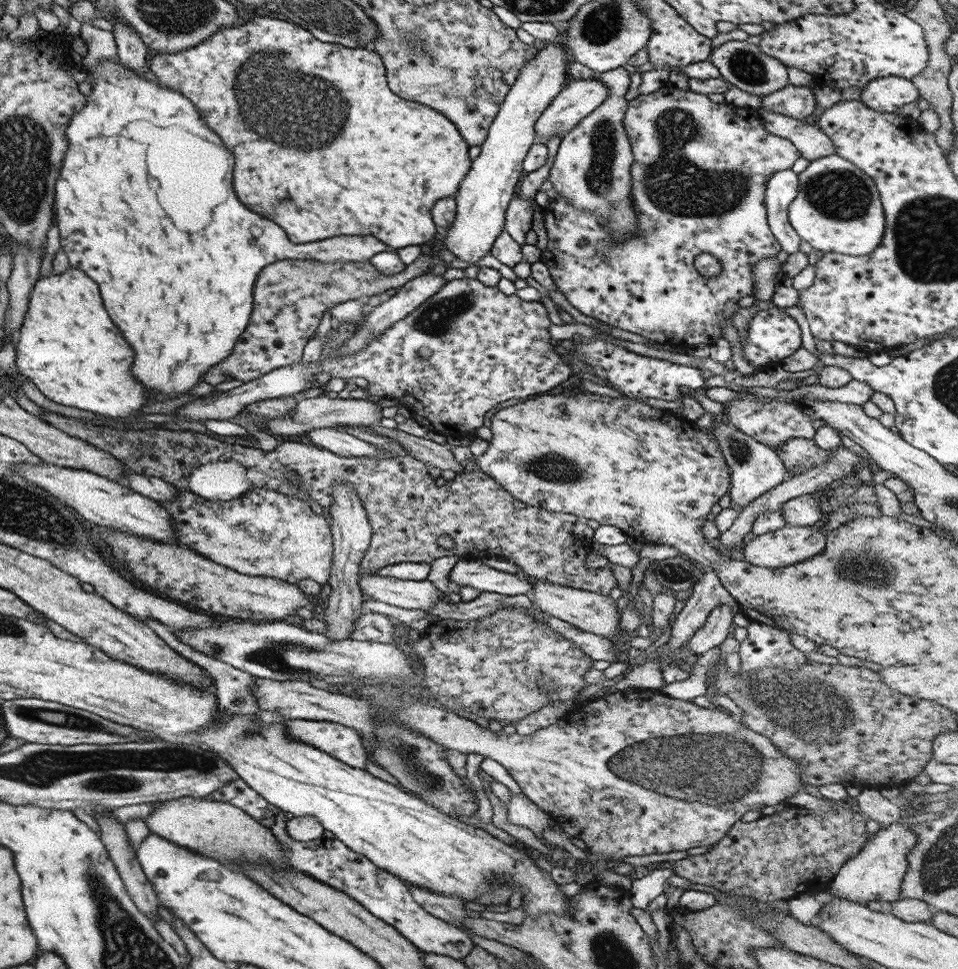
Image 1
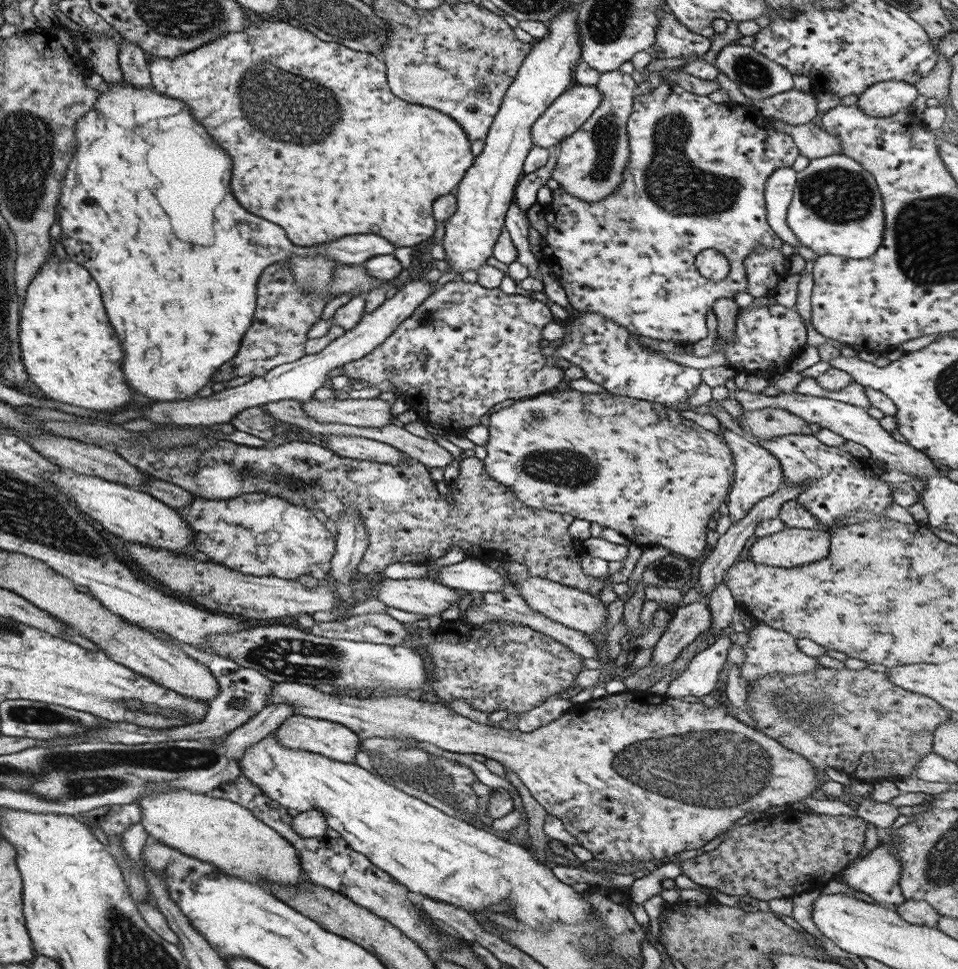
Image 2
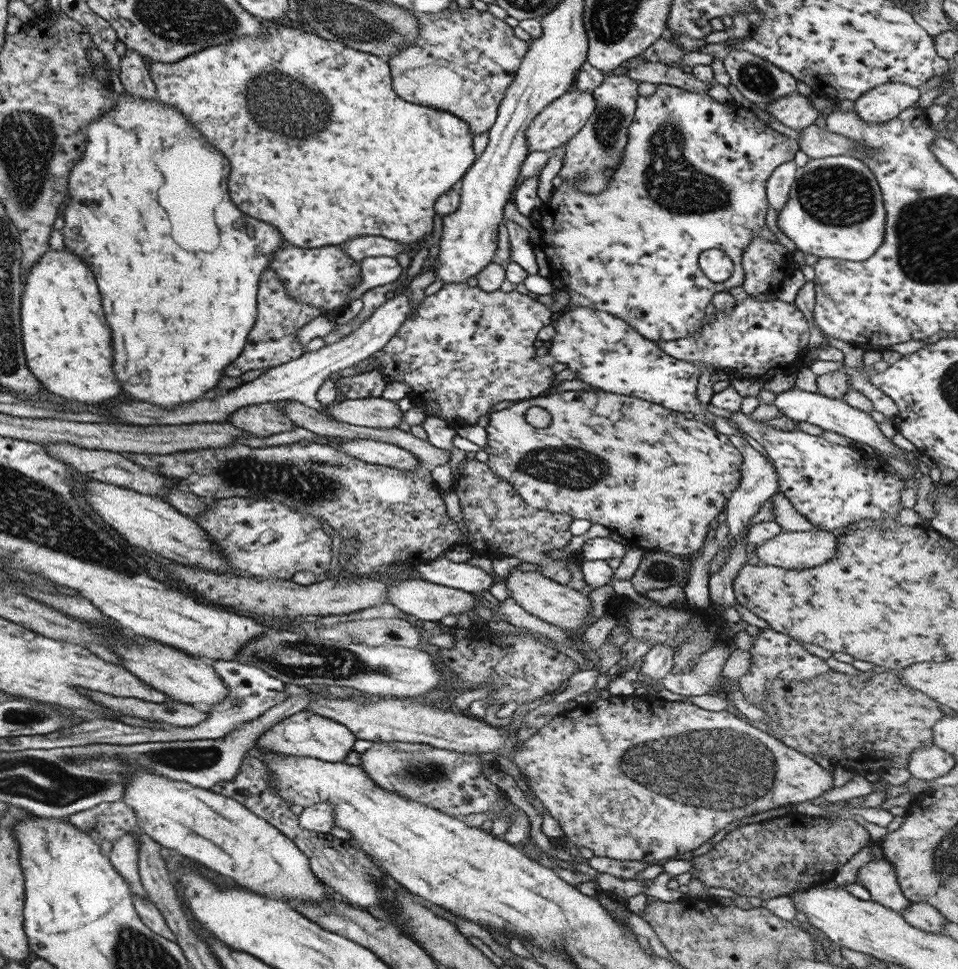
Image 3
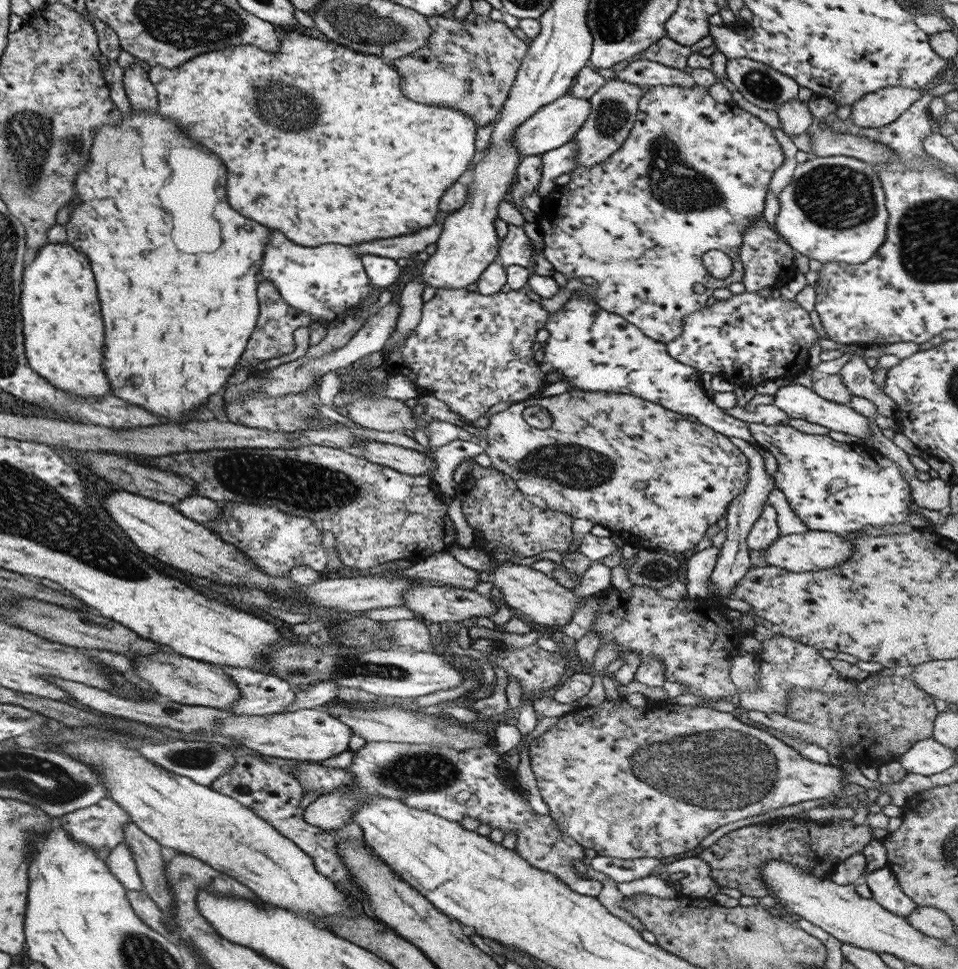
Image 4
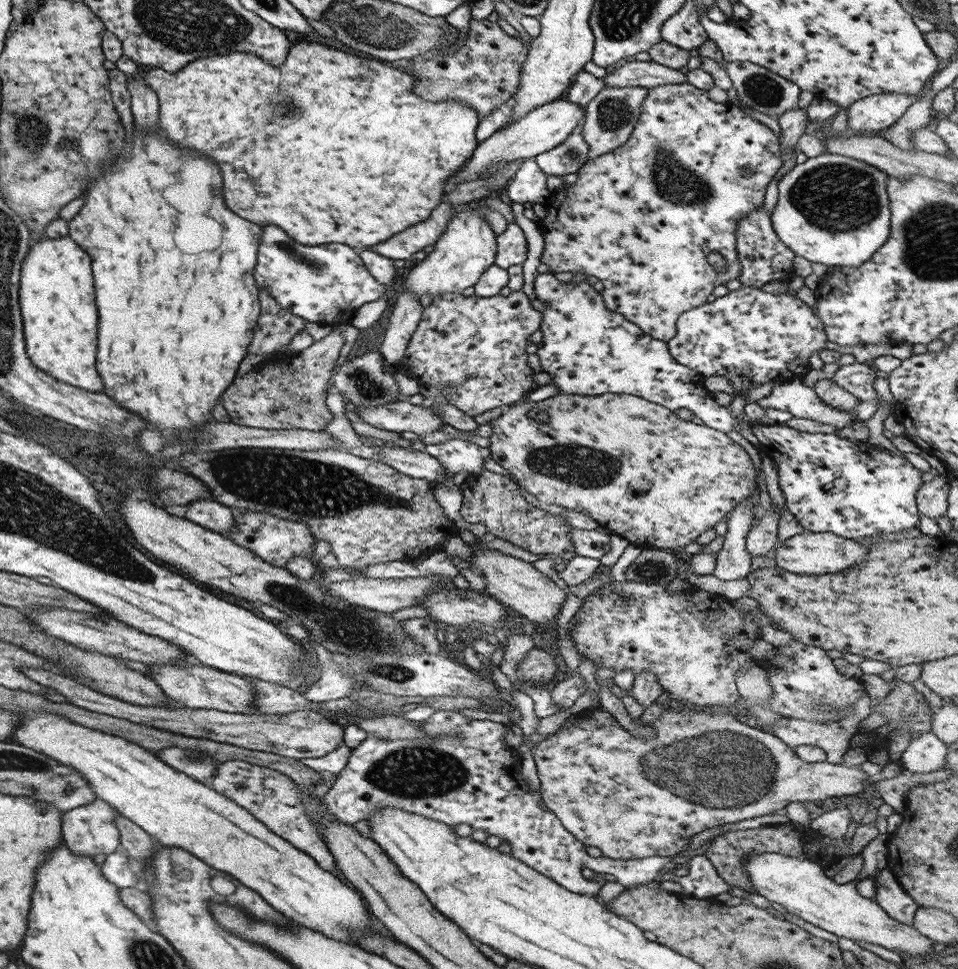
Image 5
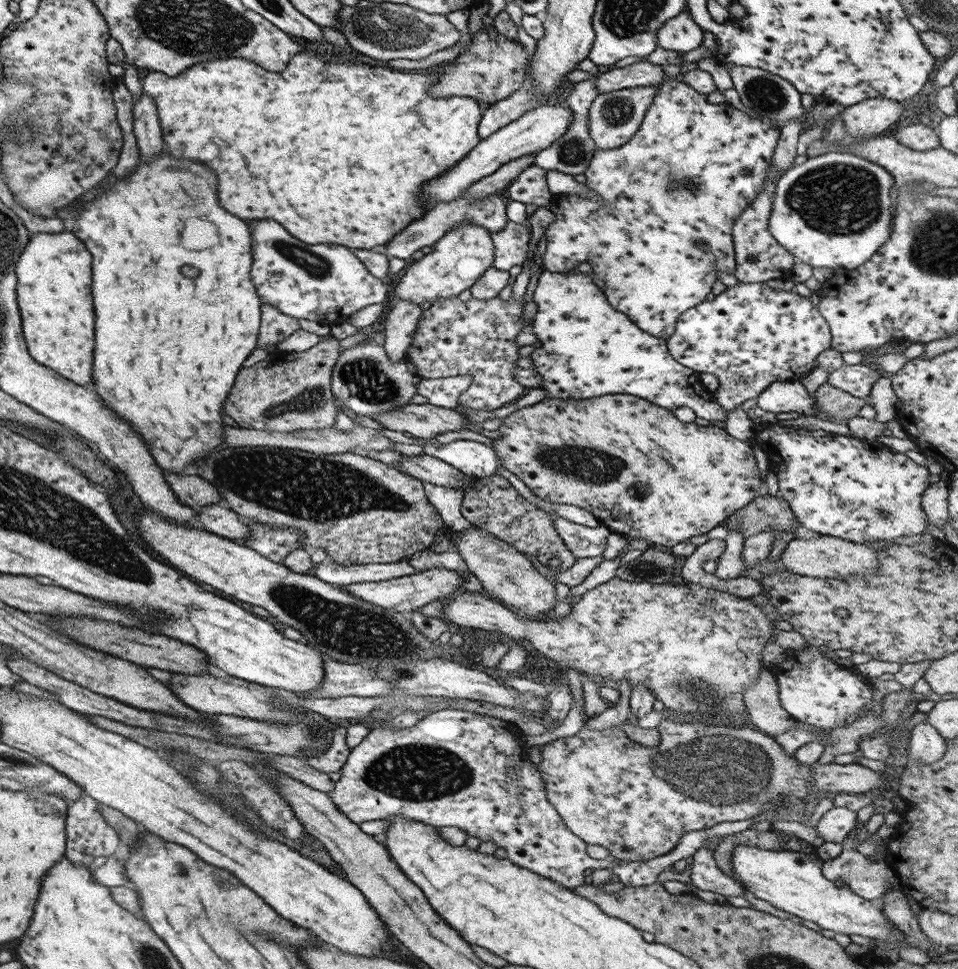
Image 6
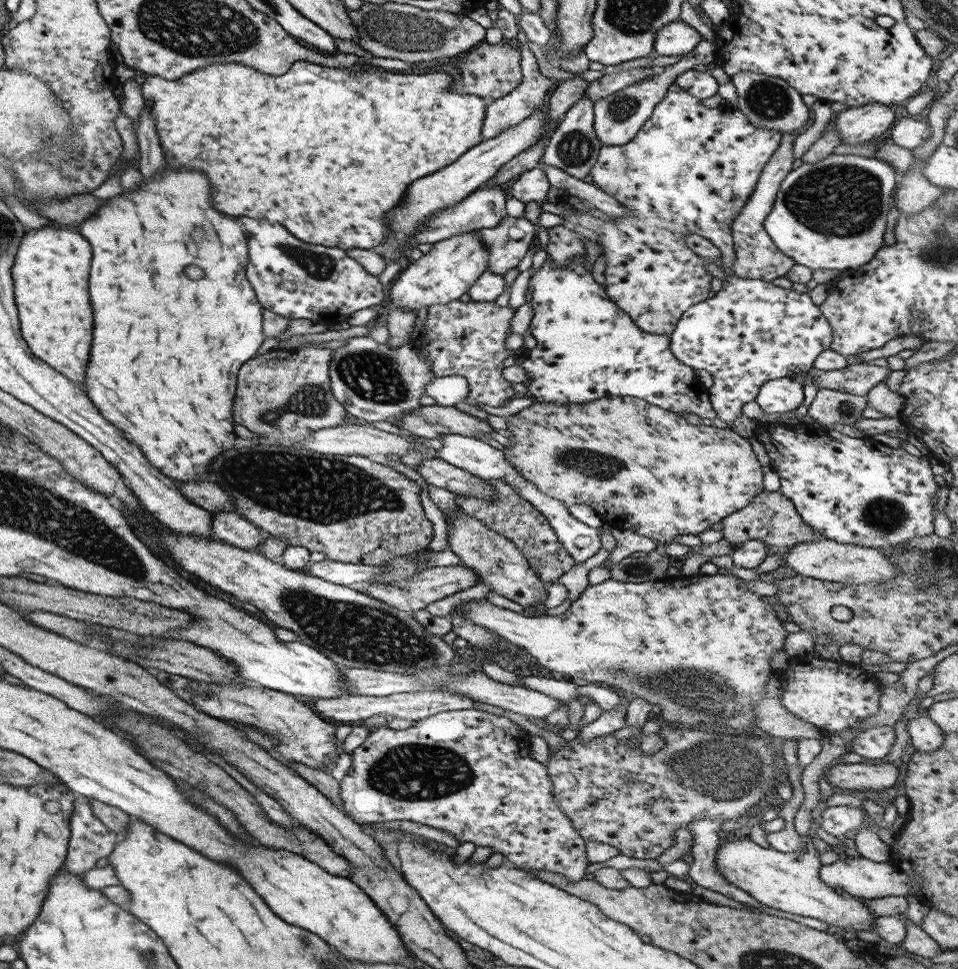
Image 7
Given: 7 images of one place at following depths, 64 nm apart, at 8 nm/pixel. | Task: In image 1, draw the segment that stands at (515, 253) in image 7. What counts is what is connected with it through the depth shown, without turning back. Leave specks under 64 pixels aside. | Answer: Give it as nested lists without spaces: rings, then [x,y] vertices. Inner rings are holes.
[[[515,195],[504,212],[505,232],[521,247],[525,244],[525,233],[531,228],[532,198],[519,198]]]

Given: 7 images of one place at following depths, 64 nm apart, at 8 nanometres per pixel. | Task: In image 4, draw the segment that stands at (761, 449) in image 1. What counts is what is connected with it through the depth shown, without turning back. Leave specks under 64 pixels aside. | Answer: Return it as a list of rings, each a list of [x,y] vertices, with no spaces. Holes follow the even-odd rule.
[[[735,438],[732,442],[747,459],[748,470],[746,475],[748,476],[744,491],[738,494],[726,508],[726,524],[725,524],[725,542],[721,544],[719,548],[719,554],[717,556],[717,562],[709,576],[709,580],[715,583],[715,594],[711,596],[716,601],[721,598],[733,598],[730,592],[730,588],[733,587],[737,581],[743,578],[745,571],[749,569],[749,552],[746,546],[746,537],[751,529],[751,526],[757,520],[761,512],[762,504],[766,502],[767,495],[773,486],[773,481],[769,480],[767,473],[765,473],[765,467],[763,467],[763,459],[756,448],[749,442],[739,440]]]

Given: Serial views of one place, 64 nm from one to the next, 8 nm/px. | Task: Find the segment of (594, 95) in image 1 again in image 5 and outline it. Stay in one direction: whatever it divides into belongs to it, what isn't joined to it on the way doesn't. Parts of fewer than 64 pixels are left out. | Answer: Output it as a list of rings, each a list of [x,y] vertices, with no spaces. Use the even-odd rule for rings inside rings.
[[[565,97],[557,98],[550,104],[543,104],[539,108],[533,108],[531,112],[519,120],[509,123],[506,127],[496,130],[491,136],[482,140],[471,153],[471,156],[463,163],[463,166],[443,184],[442,196],[455,189],[459,181],[468,174],[483,173],[486,168],[496,166],[500,162],[519,161],[537,156],[556,144],[563,142],[565,137],[584,120],[585,108],[571,104]]]

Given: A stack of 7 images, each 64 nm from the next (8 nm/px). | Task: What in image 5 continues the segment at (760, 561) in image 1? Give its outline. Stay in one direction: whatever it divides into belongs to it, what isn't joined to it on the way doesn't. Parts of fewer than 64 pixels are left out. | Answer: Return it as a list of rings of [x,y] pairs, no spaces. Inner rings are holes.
[[[829,532],[799,534],[791,539],[777,544],[769,554],[777,568],[795,575],[825,575],[835,574],[849,569],[853,565],[863,563],[867,559],[867,550],[859,541],[843,539]]]

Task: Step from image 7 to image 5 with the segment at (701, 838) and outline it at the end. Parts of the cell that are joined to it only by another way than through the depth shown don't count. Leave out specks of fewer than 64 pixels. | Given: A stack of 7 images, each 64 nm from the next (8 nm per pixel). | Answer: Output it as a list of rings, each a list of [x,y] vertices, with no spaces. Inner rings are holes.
[[[702,853],[689,859],[688,875],[679,880],[683,895],[696,899],[713,899],[717,894],[729,892],[730,884],[724,881],[713,868],[709,859]]]

